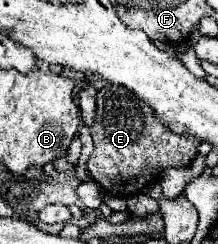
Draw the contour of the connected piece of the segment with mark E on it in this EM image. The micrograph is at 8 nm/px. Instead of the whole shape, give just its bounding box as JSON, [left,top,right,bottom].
[88,84,198,196]

